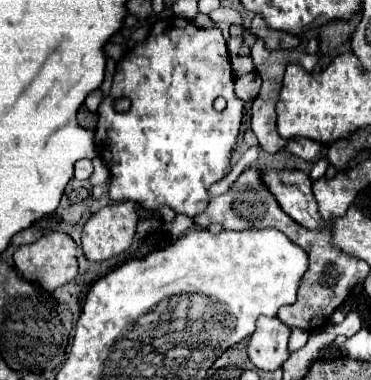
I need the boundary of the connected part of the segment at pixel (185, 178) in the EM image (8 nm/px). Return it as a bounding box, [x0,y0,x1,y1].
[94,18,244,218]

